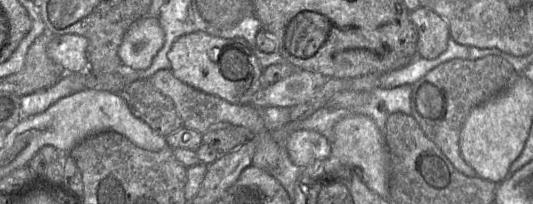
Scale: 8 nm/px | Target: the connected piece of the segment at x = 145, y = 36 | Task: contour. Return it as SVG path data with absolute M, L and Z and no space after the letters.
M145 16L133 23L124 35L118 55L133 70L145 70L164 44L164 31L156 17Z

